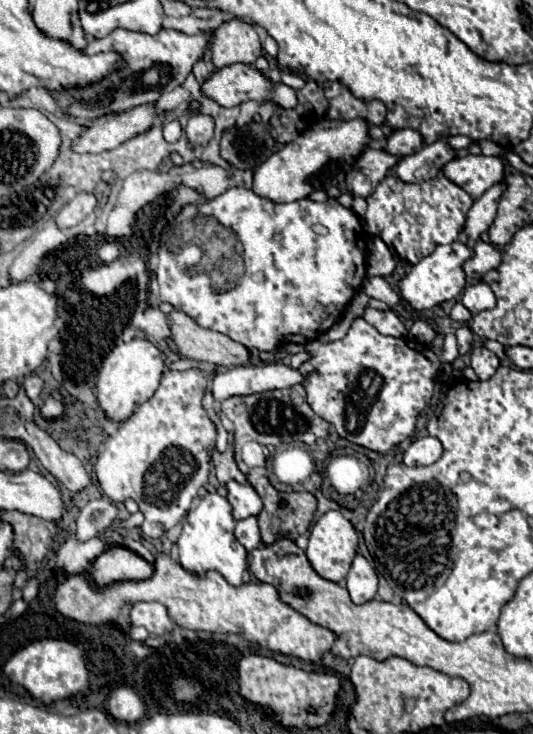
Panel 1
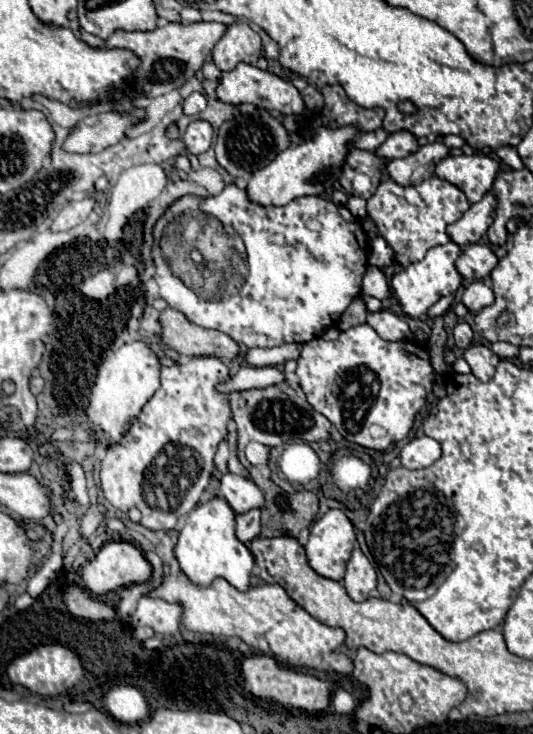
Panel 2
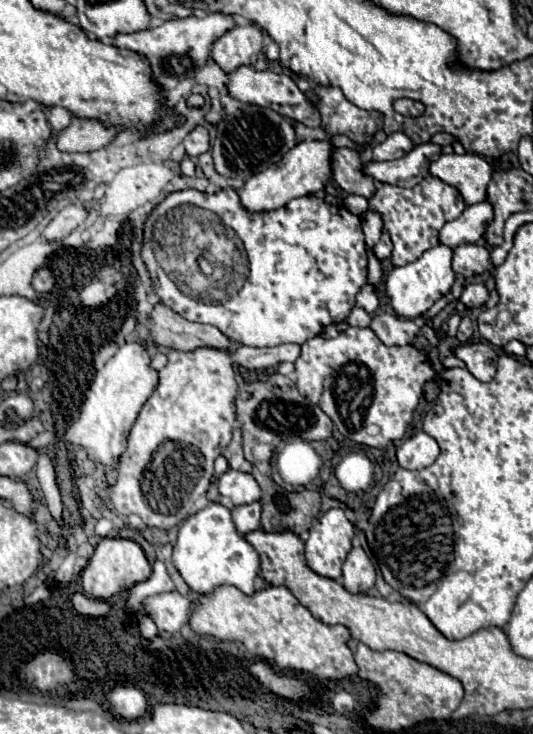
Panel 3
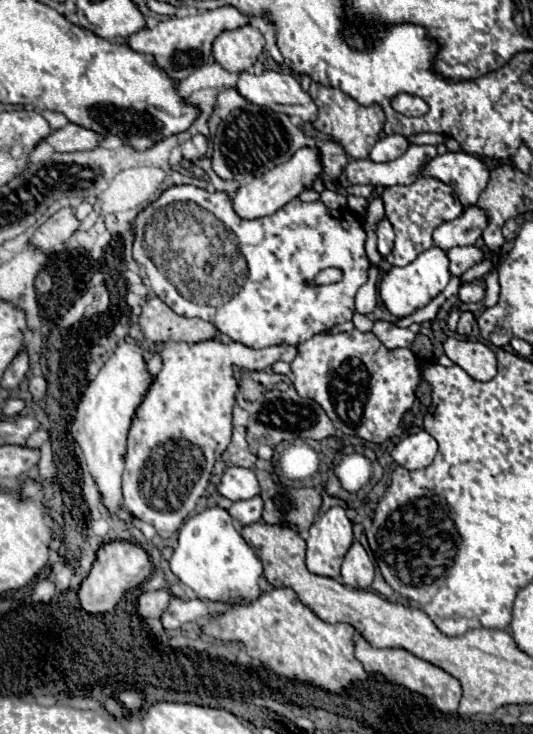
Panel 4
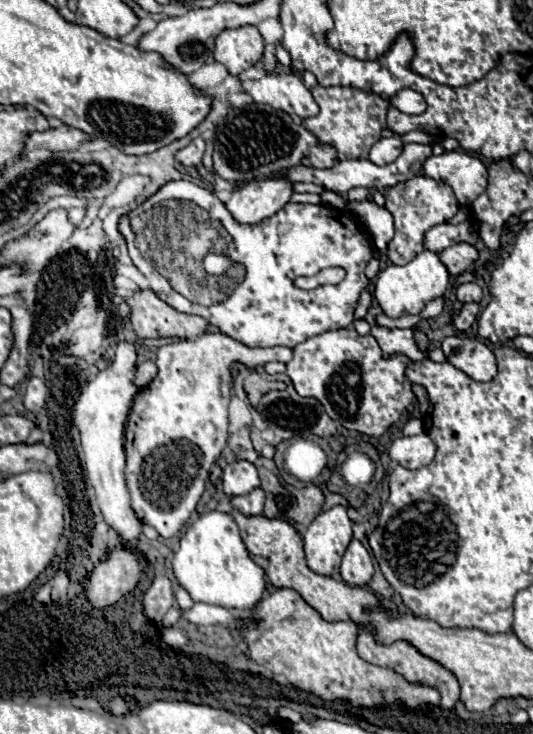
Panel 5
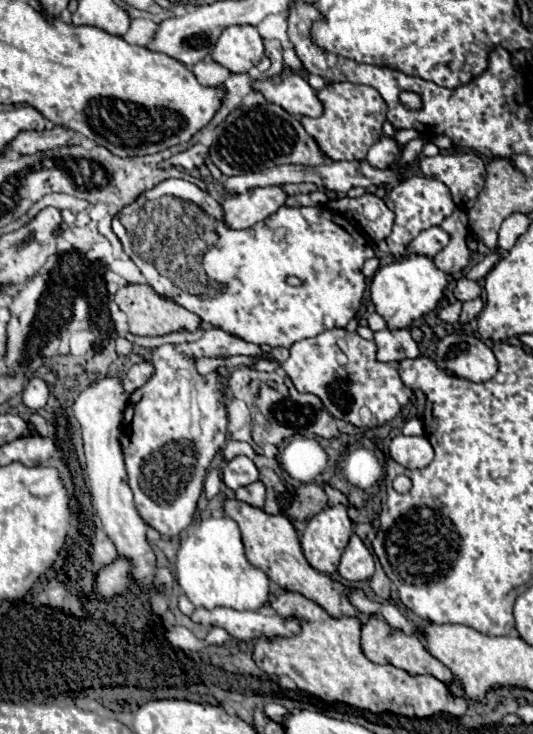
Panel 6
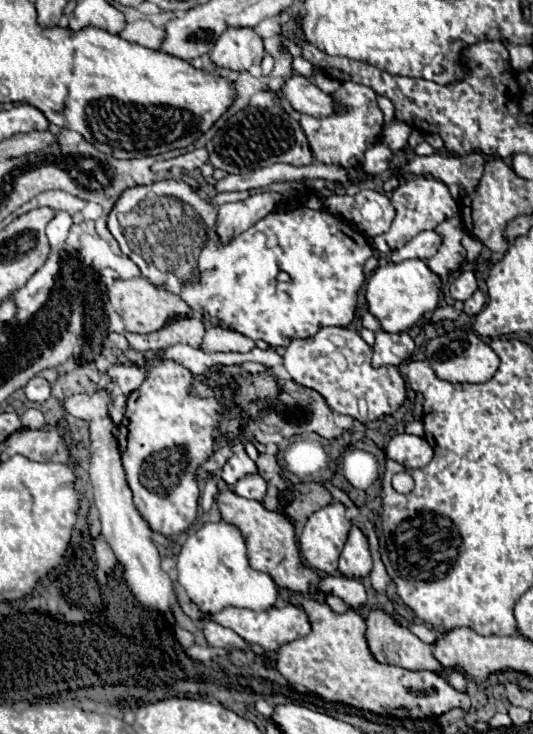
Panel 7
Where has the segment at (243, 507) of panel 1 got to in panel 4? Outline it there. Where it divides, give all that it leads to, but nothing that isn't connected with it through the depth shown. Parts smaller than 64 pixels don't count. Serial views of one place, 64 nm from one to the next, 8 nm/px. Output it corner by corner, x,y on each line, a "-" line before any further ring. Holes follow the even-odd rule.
230,466
224,470
222,480
218,484
218,492
226,496
228,500
250,500
252,496
260,494
260,486
256,480
256,474
248,468

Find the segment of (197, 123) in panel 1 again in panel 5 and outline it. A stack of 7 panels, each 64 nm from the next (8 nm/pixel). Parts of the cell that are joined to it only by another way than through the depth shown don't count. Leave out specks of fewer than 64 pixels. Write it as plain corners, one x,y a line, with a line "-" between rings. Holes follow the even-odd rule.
194,138
186,148
178,150
176,158
178,158
184,166
196,166
196,164
202,162
204,150
206,150
206,142
204,142
202,138

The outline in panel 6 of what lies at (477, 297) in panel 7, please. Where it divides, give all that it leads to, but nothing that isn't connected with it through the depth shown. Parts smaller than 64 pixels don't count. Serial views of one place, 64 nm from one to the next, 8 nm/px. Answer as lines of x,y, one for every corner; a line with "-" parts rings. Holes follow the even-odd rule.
470,300
470,302
464,302
462,304
462,314
460,314
460,324
468,324
470,320
474,320
482,310
482,300

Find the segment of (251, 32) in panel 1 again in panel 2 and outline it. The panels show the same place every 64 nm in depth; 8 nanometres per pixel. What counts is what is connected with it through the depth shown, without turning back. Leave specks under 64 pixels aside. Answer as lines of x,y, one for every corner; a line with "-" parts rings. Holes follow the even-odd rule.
244,22
230,24
212,50
212,60
220,70
232,70
240,62
256,64
260,56
262,56
260,36

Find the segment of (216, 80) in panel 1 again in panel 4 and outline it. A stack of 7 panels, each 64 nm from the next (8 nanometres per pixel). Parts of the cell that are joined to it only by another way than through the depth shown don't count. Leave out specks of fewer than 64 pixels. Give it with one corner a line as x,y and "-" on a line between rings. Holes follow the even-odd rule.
264,70
262,74
240,72
236,90
252,104
298,116
306,124
312,124
318,116
318,108
310,94
300,88
292,74
280,74
274,70

